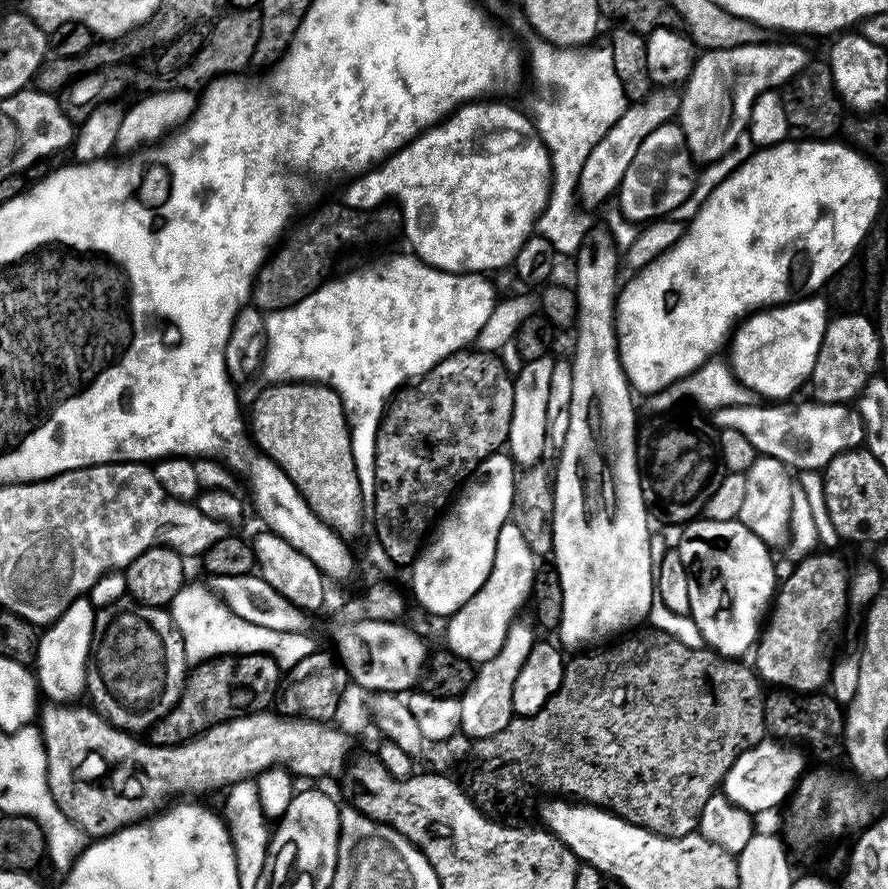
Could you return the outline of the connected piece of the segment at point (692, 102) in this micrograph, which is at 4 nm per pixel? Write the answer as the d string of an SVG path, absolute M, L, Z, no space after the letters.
M747 46L736 49L705 51L696 62L682 99L678 123L686 134L688 149L695 159L704 164L721 163L735 149L740 138L749 133L753 110L759 99L771 90L789 87L801 79L811 68L810 56L798 46Z

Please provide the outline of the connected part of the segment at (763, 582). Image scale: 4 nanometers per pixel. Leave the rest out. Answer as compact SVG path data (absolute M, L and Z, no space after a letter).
M731 520L730 522L722 522L721 524L712 524L707 526L700 533L697 534L693 540L688 540L684 545L678 548L679 554L684 560L684 563L688 565L688 574L690 576L690 604L692 606L692 614L690 617L691 623L696 623L698 631L704 635L704 640L708 643L707 647L711 651L719 654L724 658L744 658L751 648L757 647L758 641L762 636L762 625L765 623L766 617L769 615L770 609L773 607L774 601L778 595L778 580L776 584L776 564L772 561L774 556L773 549L762 542L762 538L758 538L758 534L751 532L746 525L741 524L739 520Z

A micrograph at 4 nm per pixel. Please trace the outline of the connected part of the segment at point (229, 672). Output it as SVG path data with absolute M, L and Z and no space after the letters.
M226 656L195 665L176 704L174 721L180 733L174 738L175 743L188 744L219 724L269 711L277 703L282 688L280 676L282 670L270 656Z

